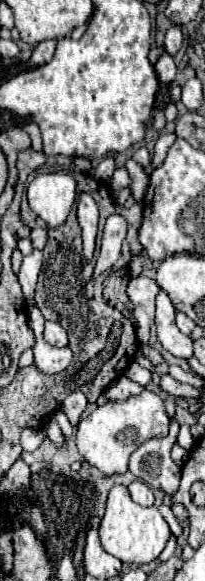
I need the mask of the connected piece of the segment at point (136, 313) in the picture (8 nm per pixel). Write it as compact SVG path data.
M133 277L129 281L129 287L127 287L127 295L133 303L133 317L135 317L135 323L137 323L137 337L139 337L139 343L147 343L149 341L149 327L153 323L153 317L155 317L155 295L159 293L159 285L155 279L149 279L149 277Z

